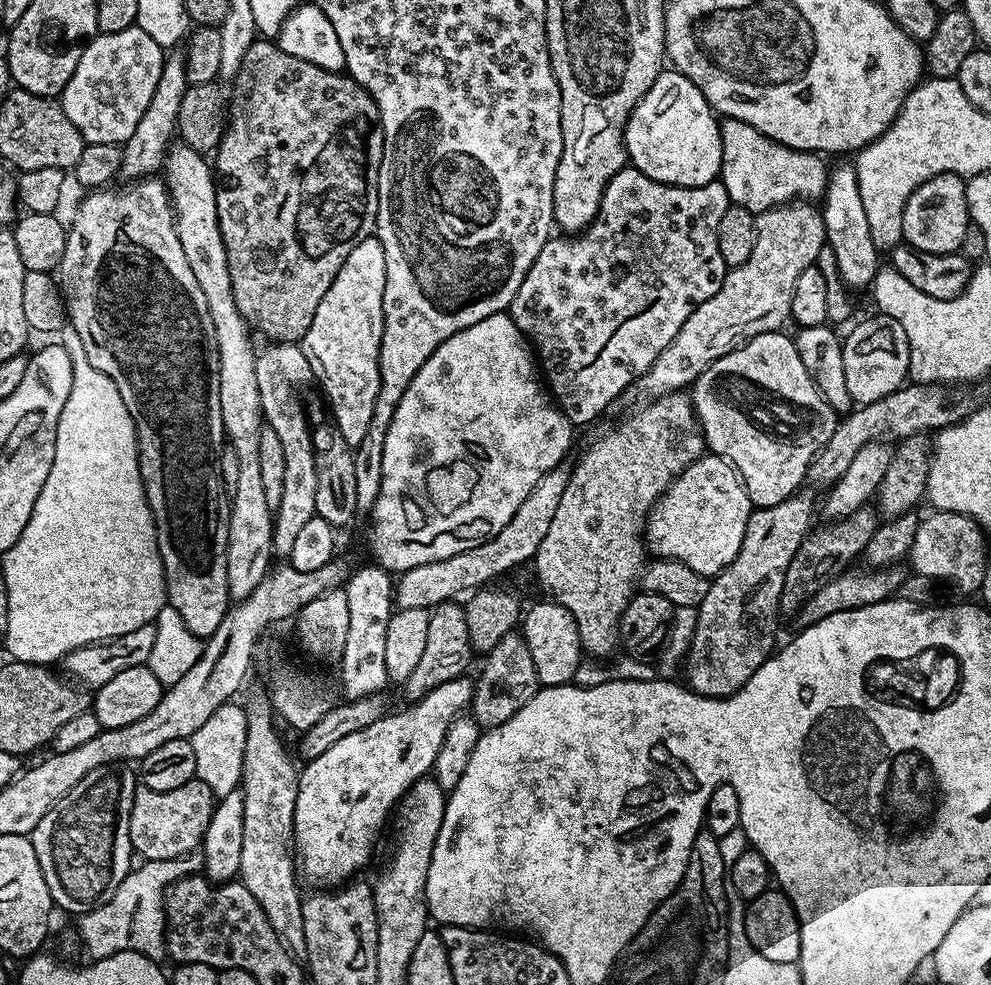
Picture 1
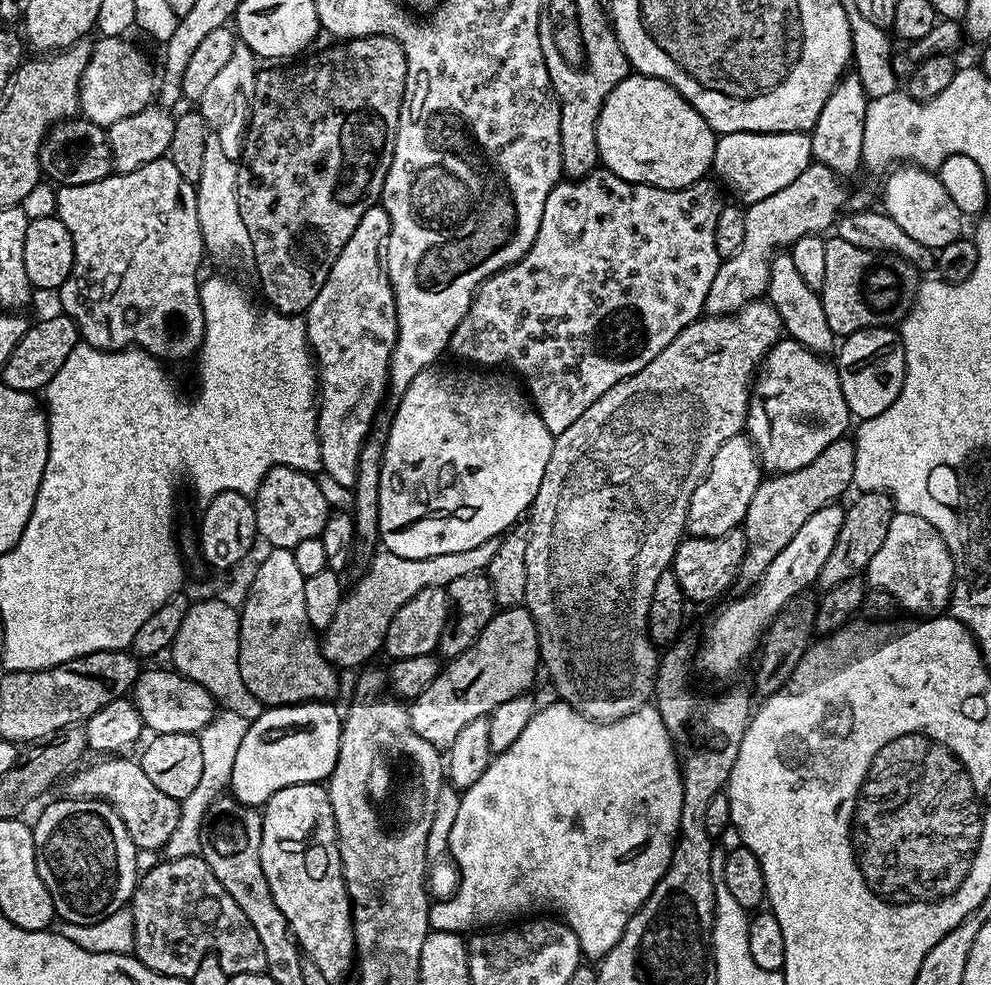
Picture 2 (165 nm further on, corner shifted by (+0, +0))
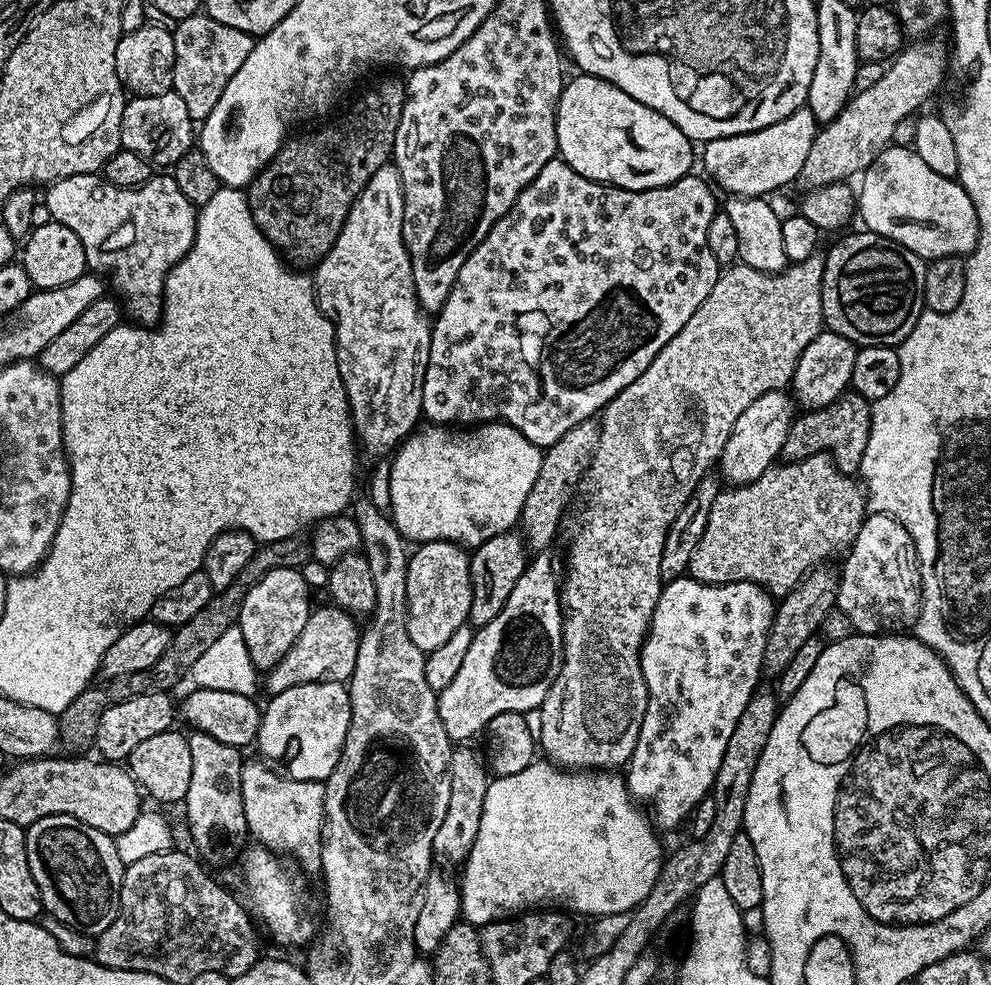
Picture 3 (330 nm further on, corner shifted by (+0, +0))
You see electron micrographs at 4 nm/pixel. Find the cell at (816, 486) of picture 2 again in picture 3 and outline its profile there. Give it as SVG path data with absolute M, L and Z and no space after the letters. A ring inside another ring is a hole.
M853 390L843 392L837 400L830 402L830 406L813 408L797 415L790 434L786 434L780 455L785 461L795 462L826 452L840 471L859 473L862 454L866 454L866 442L870 438L871 421L872 404L867 398Z

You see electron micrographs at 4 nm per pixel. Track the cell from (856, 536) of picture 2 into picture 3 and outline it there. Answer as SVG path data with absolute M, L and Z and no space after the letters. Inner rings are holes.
M821 566L812 569L793 592L788 592L775 605L764 651L763 671L765 673L784 672L786 666L790 666L791 660L794 659L794 654L798 654L801 646L820 632L826 614L836 608L836 591L839 588L840 581L837 573L835 571L832 573L828 566Z

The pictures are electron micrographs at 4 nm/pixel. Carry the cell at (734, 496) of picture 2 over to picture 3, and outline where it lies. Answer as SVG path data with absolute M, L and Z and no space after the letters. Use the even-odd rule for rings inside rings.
M787 391L767 392L762 394L734 422L734 430L730 430L730 438L726 438L726 446L718 461L718 472L729 485L749 484L758 478L767 468L773 467L781 459L780 451L786 442L786 434L790 434L792 422L798 415L797 405Z

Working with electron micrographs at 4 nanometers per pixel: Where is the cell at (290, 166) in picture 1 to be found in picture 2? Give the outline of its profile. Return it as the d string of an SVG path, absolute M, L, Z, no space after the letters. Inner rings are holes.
M363 36L343 42L333 43L333 48L320 52L309 58L305 64L292 62L289 68L284 66L268 66L265 70L257 71L255 83L251 85L252 117L248 120L248 133L244 136L244 153L238 156L238 210L241 211L242 221L253 243L252 256L255 260L254 272L260 275L260 288L275 311L285 316L299 316L307 313L308 308L318 298L318 290L326 282L338 254L342 254L342 246L350 242L350 234L358 230L358 222L362 222L362 214L370 210L381 199L386 174L390 170L392 151L398 130L398 118L404 105L406 92L406 74L408 63L402 46L389 36Z

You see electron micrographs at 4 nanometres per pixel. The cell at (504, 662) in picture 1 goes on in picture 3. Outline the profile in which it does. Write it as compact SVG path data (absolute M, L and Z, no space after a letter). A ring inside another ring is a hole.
M468 746L453 747L452 756L448 760L448 781L450 782L450 802L446 805L446 818L442 818L442 826L438 826L438 834L434 834L433 853L456 866L463 865L474 846L474 838L478 838L478 822L482 822L482 806L486 802L486 790L490 783L490 772L485 761L475 756Z

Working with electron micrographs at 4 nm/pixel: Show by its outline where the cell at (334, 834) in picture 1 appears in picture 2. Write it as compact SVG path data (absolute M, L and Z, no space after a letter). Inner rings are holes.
M527 608L497 611L479 638L461 656L441 667L438 678L430 682L426 694L411 701L408 709L410 726L414 734L430 742L430 746L447 750L466 722L488 716L500 703L527 693L532 688L536 668L538 672L540 667L540 639Z

